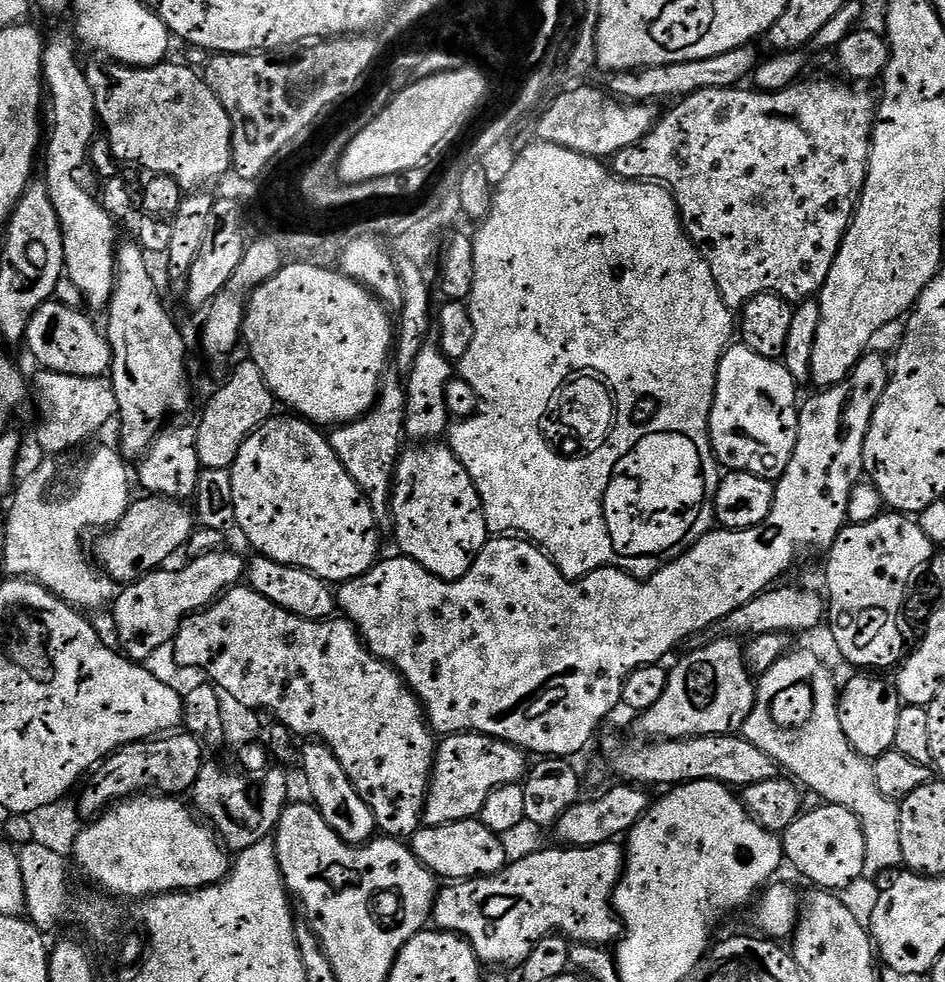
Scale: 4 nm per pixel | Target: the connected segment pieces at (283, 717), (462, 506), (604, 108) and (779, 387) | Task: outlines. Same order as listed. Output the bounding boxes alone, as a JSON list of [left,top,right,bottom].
[[174,586,437,842],[392,442,490,580],[536,86,658,158],[710,342,798,482]]

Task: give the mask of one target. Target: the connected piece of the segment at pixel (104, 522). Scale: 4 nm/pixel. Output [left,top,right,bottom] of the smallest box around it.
[2,447,134,610]

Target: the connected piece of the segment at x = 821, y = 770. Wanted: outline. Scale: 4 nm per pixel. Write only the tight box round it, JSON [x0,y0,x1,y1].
[742,652,902,876]

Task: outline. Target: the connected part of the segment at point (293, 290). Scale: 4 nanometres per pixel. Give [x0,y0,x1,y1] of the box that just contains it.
[243,264,394,426]

